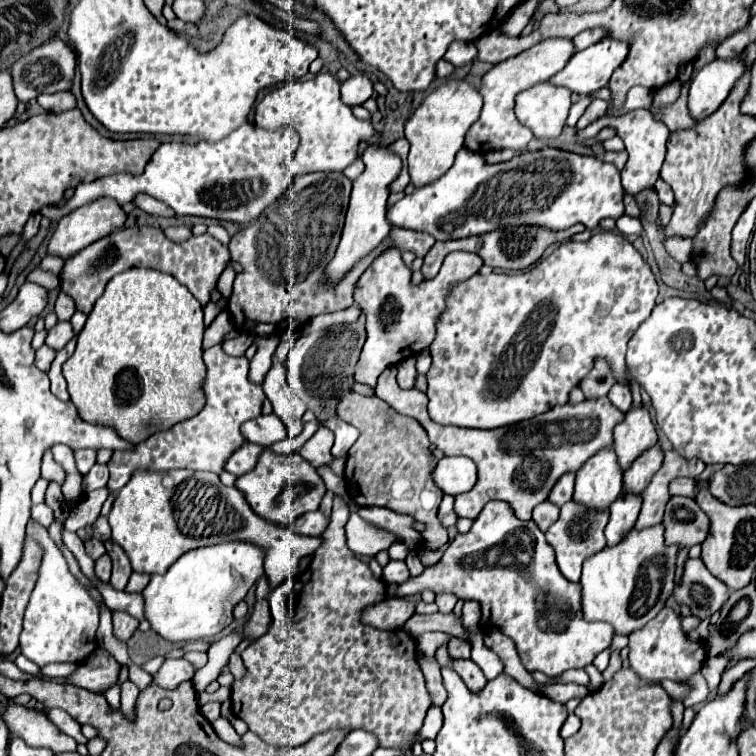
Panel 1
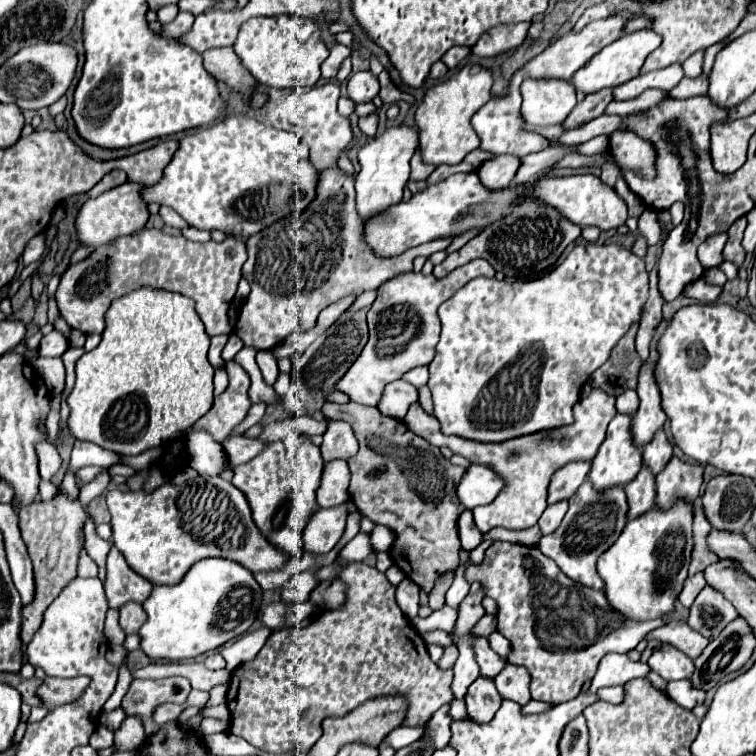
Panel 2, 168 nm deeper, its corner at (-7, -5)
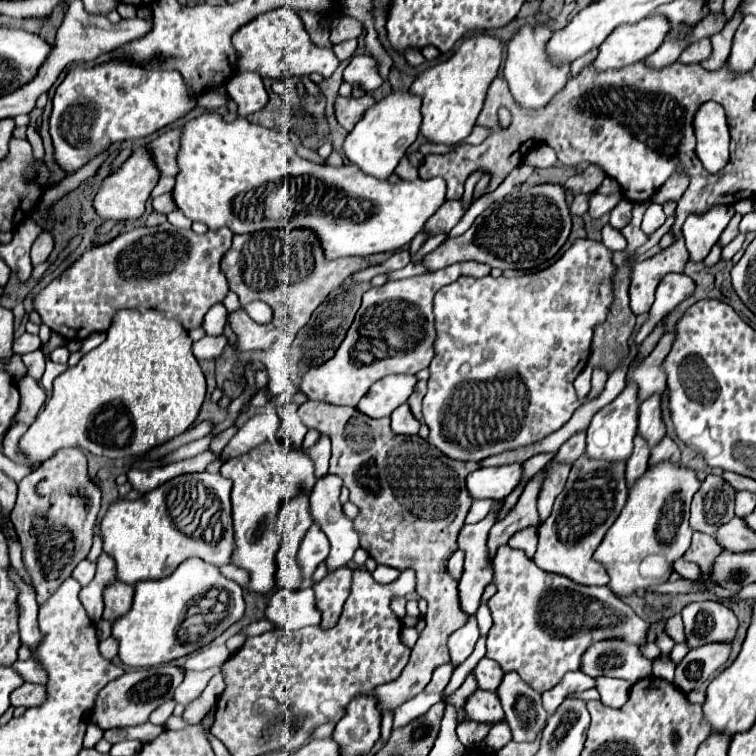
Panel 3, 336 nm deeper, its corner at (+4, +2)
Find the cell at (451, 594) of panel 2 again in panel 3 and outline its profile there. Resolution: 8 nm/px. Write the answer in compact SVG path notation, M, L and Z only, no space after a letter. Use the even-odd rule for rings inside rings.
M456 551L448 561L448 573L458 581L462 577L462 571L464 571L464 553Z

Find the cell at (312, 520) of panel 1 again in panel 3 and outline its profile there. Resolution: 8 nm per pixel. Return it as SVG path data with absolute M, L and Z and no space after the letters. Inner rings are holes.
M312 523L312 527L306 531L298 549L298 567L302 571L300 589L312 587L312 575L316 567L328 557L328 551L330 551L328 537L324 535L318 523Z

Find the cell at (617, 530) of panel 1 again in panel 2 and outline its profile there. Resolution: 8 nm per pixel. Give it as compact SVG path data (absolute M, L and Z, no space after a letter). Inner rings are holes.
M643 466L641 472L625 486L625 492L629 502L627 520L633 520L651 510L651 506L655 506L655 476L651 474L651 470Z

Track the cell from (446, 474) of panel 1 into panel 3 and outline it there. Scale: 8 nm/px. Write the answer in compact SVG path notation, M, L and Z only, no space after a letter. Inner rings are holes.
M522 465L480 467L466 477L466 487L474 499L504 499L522 479Z

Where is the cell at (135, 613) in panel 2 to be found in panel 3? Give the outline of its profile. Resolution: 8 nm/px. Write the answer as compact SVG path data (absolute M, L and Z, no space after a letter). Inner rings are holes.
M116 581L104 591L104 619L114 623L122 615L126 615L134 601L134 585Z

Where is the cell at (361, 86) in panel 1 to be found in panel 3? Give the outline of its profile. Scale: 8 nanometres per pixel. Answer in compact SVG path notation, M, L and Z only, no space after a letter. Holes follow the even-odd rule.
M366 53L350 59L350 63L344 69L344 81L350 83L352 87L360 87L364 91L374 91L382 85L376 61Z

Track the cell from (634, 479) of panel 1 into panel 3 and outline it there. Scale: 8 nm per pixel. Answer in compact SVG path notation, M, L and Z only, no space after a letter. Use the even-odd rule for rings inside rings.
M660 395L650 397L650 401L644 401L640 405L638 415L638 435L648 443L648 447L654 447L662 441L666 429L660 417Z

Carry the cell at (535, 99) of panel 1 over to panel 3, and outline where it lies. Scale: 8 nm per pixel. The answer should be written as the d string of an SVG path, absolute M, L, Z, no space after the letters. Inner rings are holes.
M524 25L508 43L508 59L504 63L504 79L508 81L510 93L516 99L516 103L524 109L542 109L544 105L548 105L548 101L552 101L554 95L558 95L564 89L564 85L568 81L570 67L552 65L544 51L544 45L548 43L550 35L552 35L552 29L548 25L540 25L540 27Z

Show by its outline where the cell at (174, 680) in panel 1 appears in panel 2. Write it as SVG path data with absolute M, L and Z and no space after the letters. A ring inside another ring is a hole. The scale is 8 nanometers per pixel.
M163 678L163 680L133 680L127 694L121 700L121 708L125 716L137 716L143 722L145 736L153 736L159 730L159 724L151 720L153 710L165 702L183 704L187 694L191 692L191 684L187 678Z

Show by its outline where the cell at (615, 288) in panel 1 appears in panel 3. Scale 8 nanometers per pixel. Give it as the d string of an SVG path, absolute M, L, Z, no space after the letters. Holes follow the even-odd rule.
M576 239L572 247L550 267L522 275L522 277L492 277L486 275L482 279L474 277L460 277L458 281L444 285L436 297L434 297L434 323L436 323L436 341L434 341L434 357L428 367L430 377L428 377L428 393L422 401L422 413L424 413L424 423L430 427L430 443L438 447L444 455L460 461L480 461L490 455L504 453L508 449L524 447L530 443L536 443L550 433L558 431L572 413L580 407L580 401L574 391L574 379L578 373L584 369L588 357L590 357L590 343L594 337L594 331L598 325L602 325L610 313L610 305L614 301L614 275L616 267L612 263L612 249L608 249L600 241L590 241L590 239Z

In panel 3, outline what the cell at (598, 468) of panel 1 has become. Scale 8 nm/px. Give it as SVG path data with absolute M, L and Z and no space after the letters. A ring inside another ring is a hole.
M626 385L626 389L606 407L602 407L590 421L586 431L586 455L590 459L602 461L626 461L632 455L632 439L638 427L638 397L636 385Z

